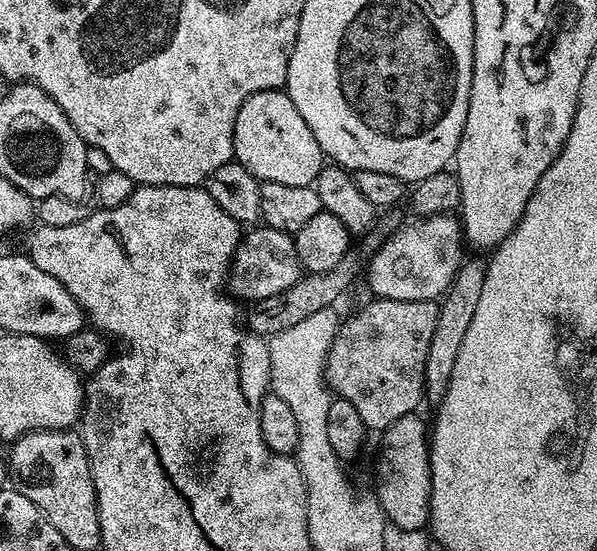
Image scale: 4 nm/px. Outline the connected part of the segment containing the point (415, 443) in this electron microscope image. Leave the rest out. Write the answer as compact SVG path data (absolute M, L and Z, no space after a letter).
M407 414L388 426L383 433L382 450L378 462L378 488L376 495L384 510L387 521L396 527L416 531L425 529L429 523L429 494L432 491L432 477L429 476L428 426L425 426L421 415Z

